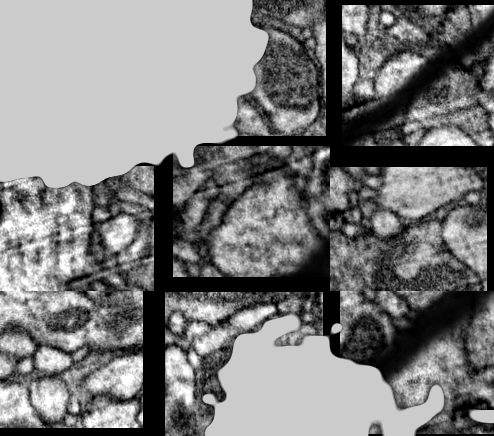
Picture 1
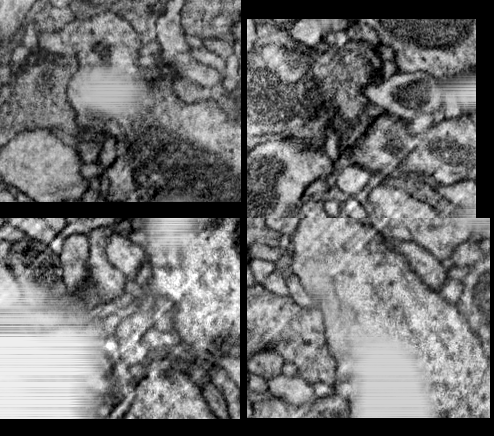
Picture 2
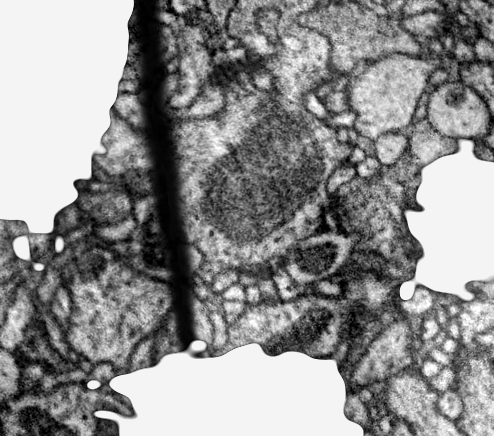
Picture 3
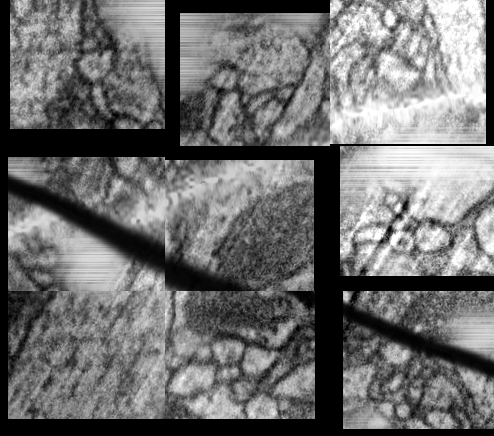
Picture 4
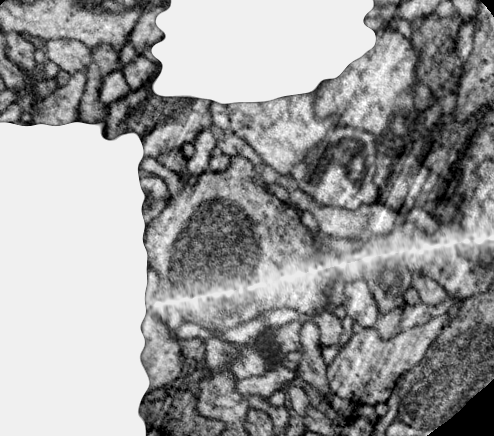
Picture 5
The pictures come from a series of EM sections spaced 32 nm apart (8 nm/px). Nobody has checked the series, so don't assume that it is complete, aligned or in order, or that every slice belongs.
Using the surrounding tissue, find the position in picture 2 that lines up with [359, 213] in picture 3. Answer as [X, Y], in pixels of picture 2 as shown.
[362, 75]

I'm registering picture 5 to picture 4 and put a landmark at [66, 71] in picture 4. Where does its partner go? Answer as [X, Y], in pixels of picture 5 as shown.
[466, 222]

